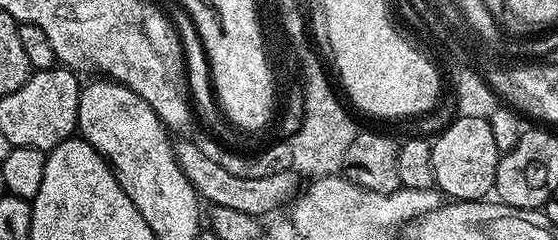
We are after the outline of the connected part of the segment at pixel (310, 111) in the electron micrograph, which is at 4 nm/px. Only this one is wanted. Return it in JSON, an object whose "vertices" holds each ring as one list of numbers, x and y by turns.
{"vertices":[[317,59,305,64,306,74,303,77,304,109,303,122,298,130,289,138,277,141,280,148,288,148,292,152,292,160,288,160,289,166,301,172,307,178,319,178,321,176,335,176,340,172,343,155,347,147,353,142,360,131,358,125,350,118,345,108,338,102,335,92,332,90,328,78,323,70,323,61]]}

